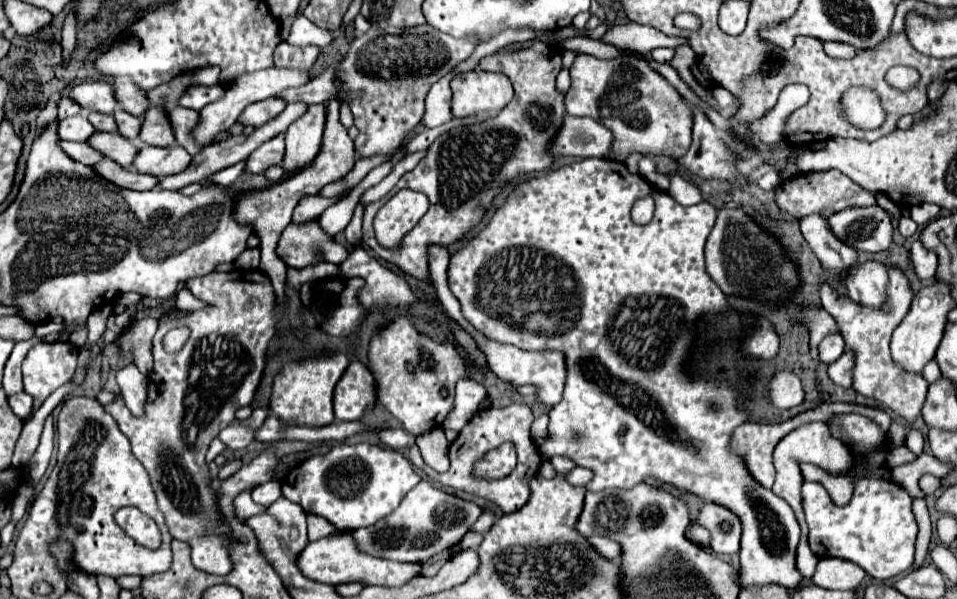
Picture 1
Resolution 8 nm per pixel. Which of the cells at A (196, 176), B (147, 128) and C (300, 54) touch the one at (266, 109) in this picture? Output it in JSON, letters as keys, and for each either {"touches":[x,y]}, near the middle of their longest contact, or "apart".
{"A":{"touches":[272,118]},"B":"apart","C":"apart"}

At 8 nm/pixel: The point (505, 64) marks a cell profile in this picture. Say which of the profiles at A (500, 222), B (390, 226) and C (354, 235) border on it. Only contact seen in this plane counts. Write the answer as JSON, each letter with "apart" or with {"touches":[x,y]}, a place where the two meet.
{"A":{"touches":[537,173]},"B":{"touches":[411,229]},"C":{"touches":[362,224]}}

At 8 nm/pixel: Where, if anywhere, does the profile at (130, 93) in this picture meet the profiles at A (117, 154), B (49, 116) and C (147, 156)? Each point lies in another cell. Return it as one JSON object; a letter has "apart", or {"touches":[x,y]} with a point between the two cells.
{"A":"apart","B":"apart","C":"apart"}

